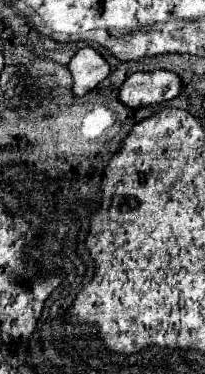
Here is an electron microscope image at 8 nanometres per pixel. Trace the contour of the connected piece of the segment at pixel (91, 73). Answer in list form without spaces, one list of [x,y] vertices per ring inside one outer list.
[[[85,47],[79,49],[77,55],[71,59],[69,71],[73,75],[73,93],[83,97],[109,77],[111,67],[95,49]]]

